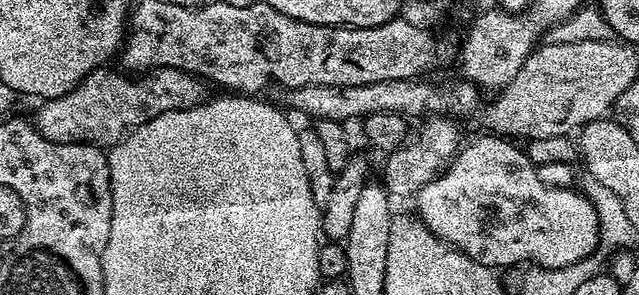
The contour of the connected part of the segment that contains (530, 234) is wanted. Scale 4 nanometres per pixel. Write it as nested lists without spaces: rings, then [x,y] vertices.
[[[484,133],[473,143],[465,142],[439,177],[415,192],[418,217],[443,243],[449,243],[463,255],[493,269],[512,269],[515,263],[526,263],[554,270],[589,258],[600,243],[601,212],[594,209],[587,194],[580,192],[579,195],[564,187],[547,187],[536,172],[539,171],[537,164],[515,146],[519,147],[491,133]]]

